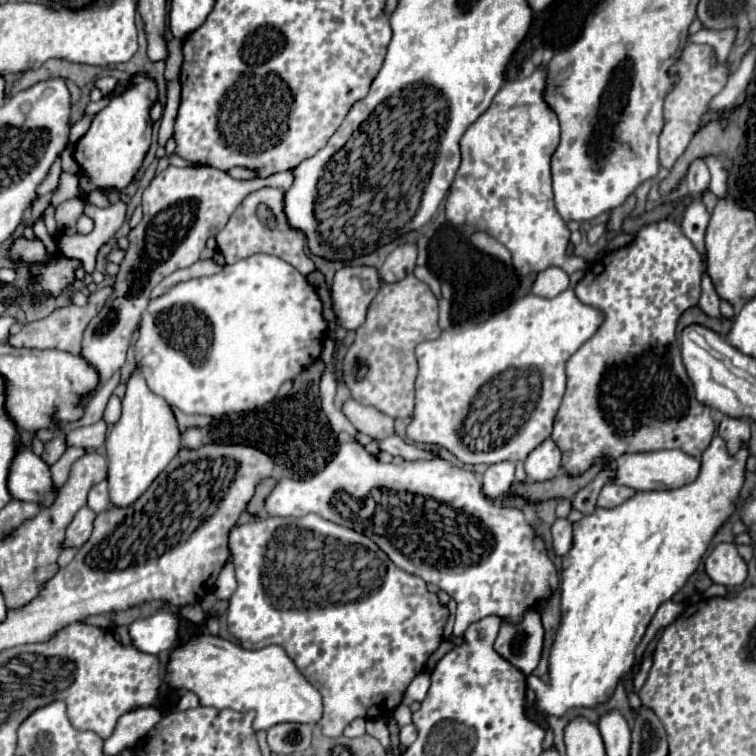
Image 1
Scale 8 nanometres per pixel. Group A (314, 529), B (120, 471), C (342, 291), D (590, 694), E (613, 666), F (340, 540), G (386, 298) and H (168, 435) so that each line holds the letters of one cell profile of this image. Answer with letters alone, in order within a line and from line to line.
A F
B H
C
D E
G

